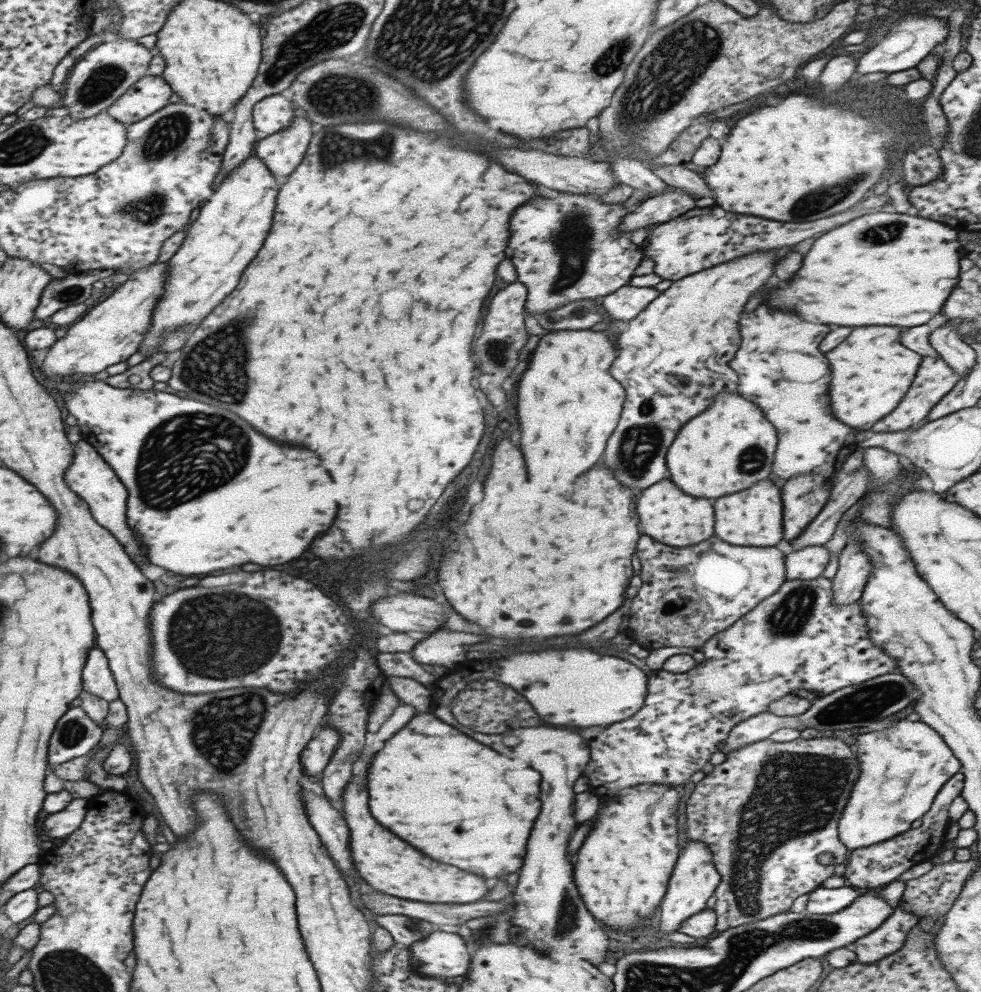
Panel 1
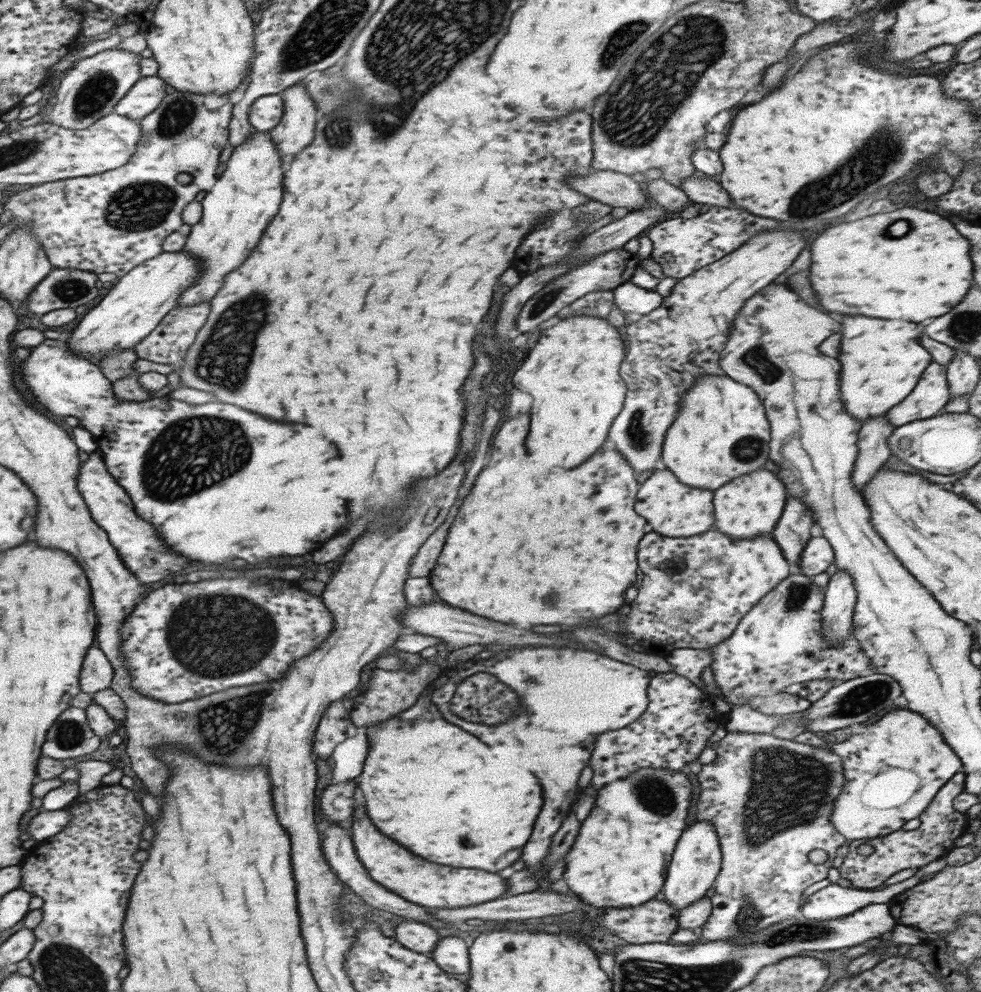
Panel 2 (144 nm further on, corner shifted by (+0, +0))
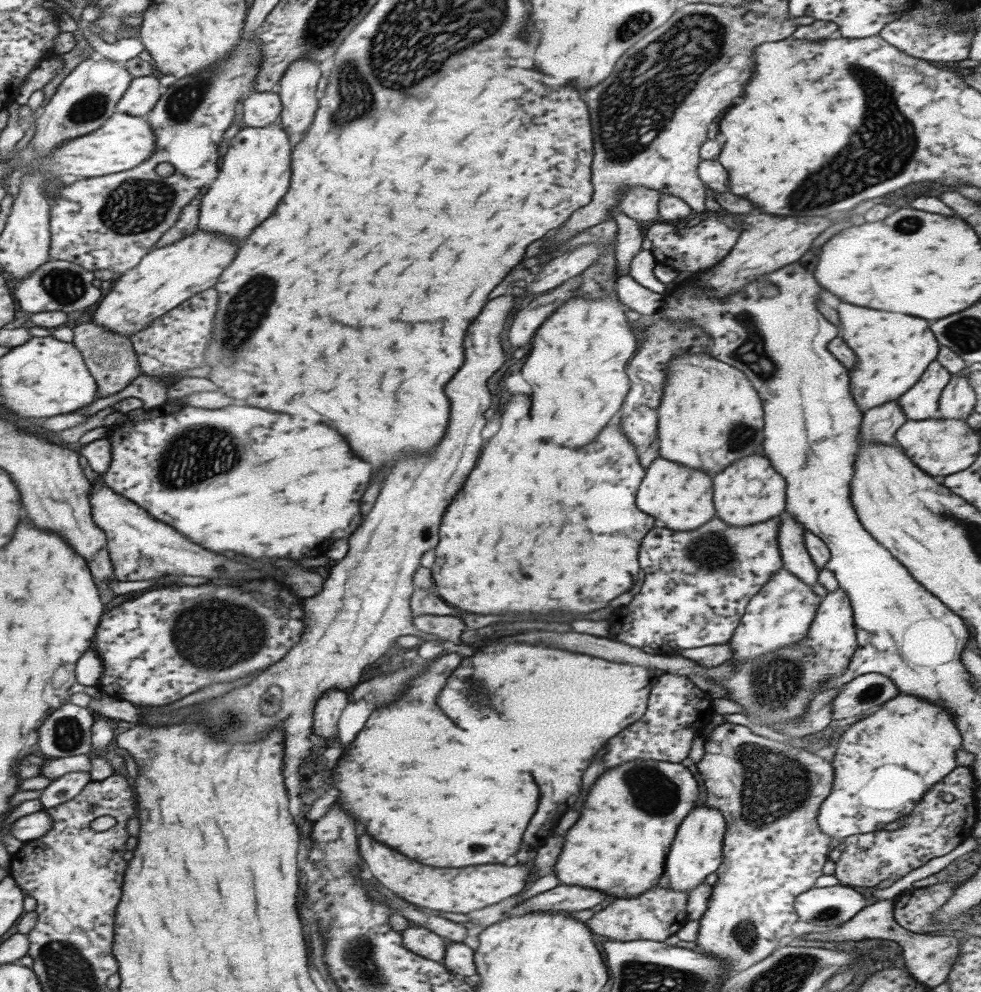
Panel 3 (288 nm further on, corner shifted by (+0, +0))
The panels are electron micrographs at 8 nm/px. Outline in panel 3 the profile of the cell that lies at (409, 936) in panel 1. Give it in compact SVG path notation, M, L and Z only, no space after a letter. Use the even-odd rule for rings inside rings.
M415 926L415 928L407 928L407 930L399 932L399 934L403 936L403 946L407 950L411 950L413 954L423 956L427 960L435 960L435 962L443 960L445 942L437 934L429 932L427 928L417 928Z

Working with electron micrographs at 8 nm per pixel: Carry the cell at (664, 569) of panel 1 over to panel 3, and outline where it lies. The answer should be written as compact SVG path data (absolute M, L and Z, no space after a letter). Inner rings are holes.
M781 516L745 528L731 528L717 518L691 532L651 528L643 536L639 546L639 568L645 572L645 580L641 582L639 594L633 596L629 606L621 606L625 610L613 610L609 618L611 638L633 648L649 646L661 656L677 656L681 650L689 648L727 644L731 634L739 626L751 598L769 582L771 576L775 576L783 568L777 544L779 524Z

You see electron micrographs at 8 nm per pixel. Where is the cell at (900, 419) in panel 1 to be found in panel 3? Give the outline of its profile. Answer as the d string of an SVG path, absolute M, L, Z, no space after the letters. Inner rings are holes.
M935 360L927 366L917 384L909 388L909 392L905 392L895 404L907 420L933 420L933 414L939 410L941 390L947 386L949 378L951 372Z

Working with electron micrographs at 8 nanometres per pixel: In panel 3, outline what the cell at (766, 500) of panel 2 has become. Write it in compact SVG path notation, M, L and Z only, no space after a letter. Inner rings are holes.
M747 456L743 460L737 460L711 480L715 518L723 520L731 528L745 528L767 522L771 518L779 518L779 514L785 510L787 482L771 468L765 456Z

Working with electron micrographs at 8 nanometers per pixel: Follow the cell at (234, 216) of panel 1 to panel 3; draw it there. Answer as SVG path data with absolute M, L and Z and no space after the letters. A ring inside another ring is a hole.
M275 120L265 128L239 130L229 142L227 154L219 162L219 174L201 198L197 232L213 234L231 240L235 246L245 242L245 236L273 214L273 208L289 188L293 144Z

